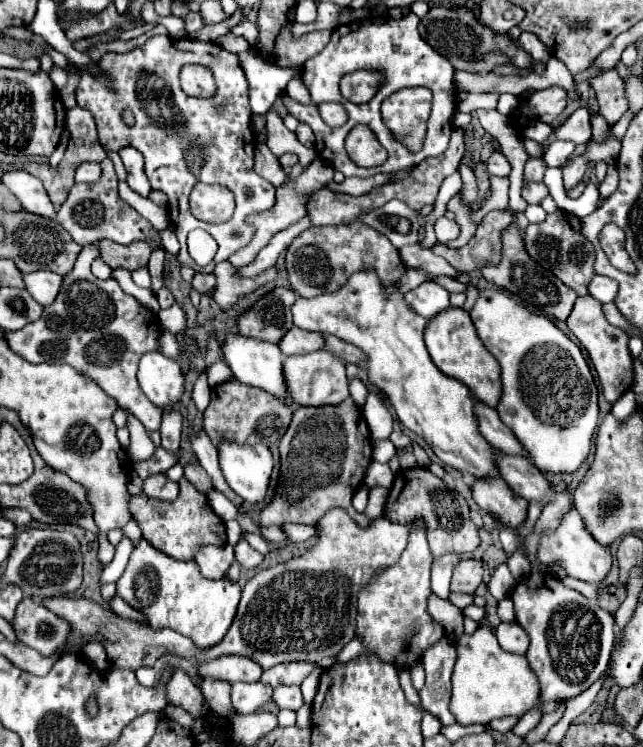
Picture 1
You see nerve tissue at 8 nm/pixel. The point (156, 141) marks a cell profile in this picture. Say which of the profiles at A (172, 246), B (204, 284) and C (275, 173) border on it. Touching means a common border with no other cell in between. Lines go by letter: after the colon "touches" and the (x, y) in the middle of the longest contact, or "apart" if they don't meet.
A: touches (176, 238)
B: touches (204, 273)
C: touches (258, 173)

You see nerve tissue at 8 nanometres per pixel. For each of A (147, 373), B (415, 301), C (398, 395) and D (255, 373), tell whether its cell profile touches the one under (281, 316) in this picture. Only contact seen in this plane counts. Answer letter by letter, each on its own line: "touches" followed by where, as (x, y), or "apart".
A: apart
B: apart
C: touches (291, 312)
D: touches (258, 338)

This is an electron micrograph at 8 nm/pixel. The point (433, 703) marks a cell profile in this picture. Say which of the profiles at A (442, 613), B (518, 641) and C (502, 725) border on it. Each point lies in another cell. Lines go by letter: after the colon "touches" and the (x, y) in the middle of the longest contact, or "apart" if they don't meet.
A: touches (450, 639)
B: apart
C: apart

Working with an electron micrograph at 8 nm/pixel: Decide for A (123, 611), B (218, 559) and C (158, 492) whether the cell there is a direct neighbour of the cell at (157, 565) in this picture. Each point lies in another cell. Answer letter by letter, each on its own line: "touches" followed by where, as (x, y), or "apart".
A: touches (131, 606)
B: touches (205, 576)
C: apart

